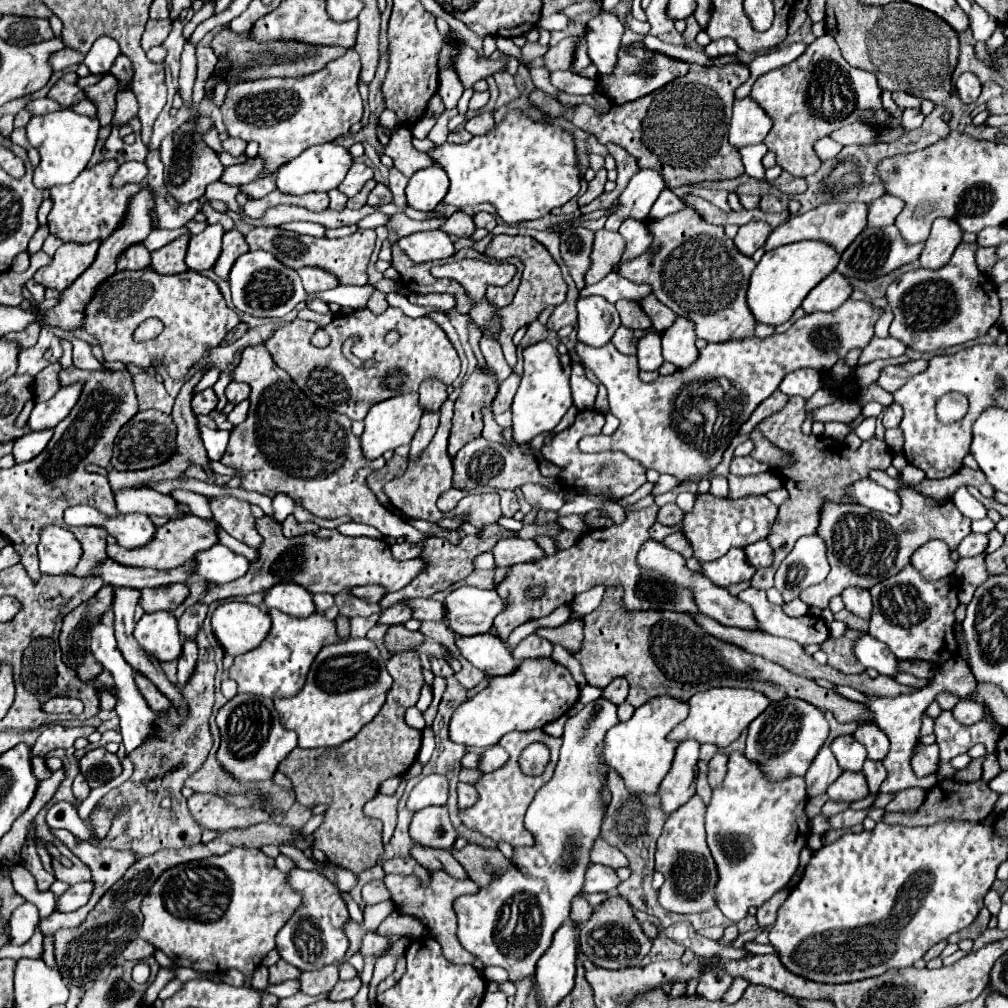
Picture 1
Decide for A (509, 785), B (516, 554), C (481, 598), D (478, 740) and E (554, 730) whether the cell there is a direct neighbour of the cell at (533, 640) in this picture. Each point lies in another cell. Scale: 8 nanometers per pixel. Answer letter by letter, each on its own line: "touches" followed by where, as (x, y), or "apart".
A: apart
B: apart
C: apart
D: touches (534, 659)
E: apart

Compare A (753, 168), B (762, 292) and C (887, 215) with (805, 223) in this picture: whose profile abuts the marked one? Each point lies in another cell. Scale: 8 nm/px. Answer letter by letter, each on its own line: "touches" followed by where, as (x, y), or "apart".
A: apart
B: touches (807, 239)
C: touches (867, 215)

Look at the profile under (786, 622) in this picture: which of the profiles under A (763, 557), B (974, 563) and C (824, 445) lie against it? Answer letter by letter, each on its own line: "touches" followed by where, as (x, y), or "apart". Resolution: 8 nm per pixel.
A: apart
B: apart
C: touches (757, 588)

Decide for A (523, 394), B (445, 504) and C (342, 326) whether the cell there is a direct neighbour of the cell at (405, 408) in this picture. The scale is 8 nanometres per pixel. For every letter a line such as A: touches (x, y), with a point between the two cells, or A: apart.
A: apart
B: apart
C: touches (386, 399)

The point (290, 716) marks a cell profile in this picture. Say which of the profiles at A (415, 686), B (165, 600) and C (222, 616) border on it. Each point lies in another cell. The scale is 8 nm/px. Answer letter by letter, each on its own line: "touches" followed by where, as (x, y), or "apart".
A: touches (363, 726)
B: apart
C: apart

